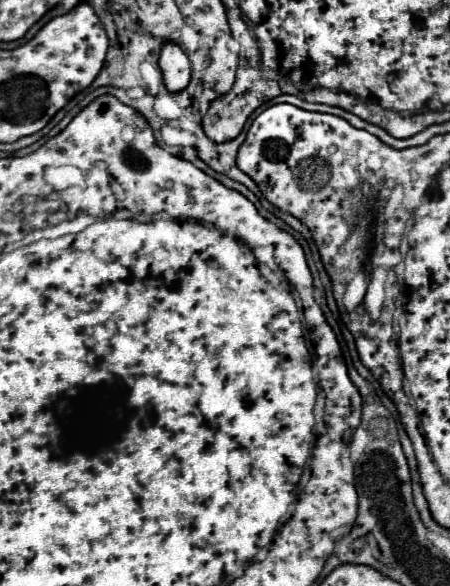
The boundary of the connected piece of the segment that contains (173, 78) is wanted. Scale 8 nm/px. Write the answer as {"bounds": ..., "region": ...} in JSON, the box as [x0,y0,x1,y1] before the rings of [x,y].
{"bounds":[159,44,191,92],"region":[[[165,44],[161,50],[159,66],[163,70],[165,88],[169,92],[181,92],[187,88],[191,80],[191,64],[189,64],[187,54],[179,46]]]}

